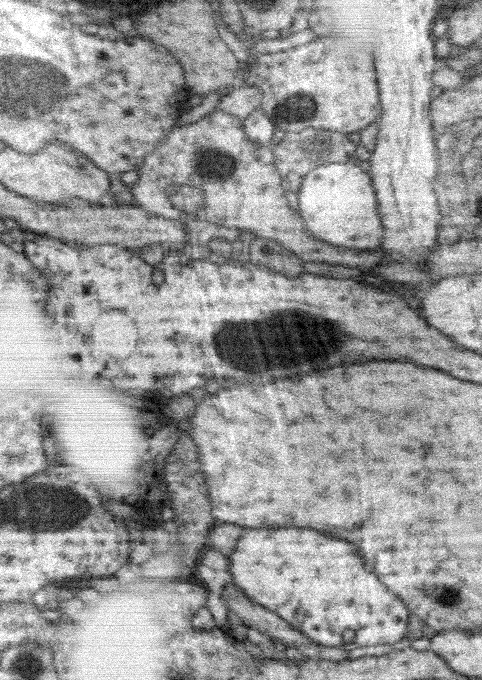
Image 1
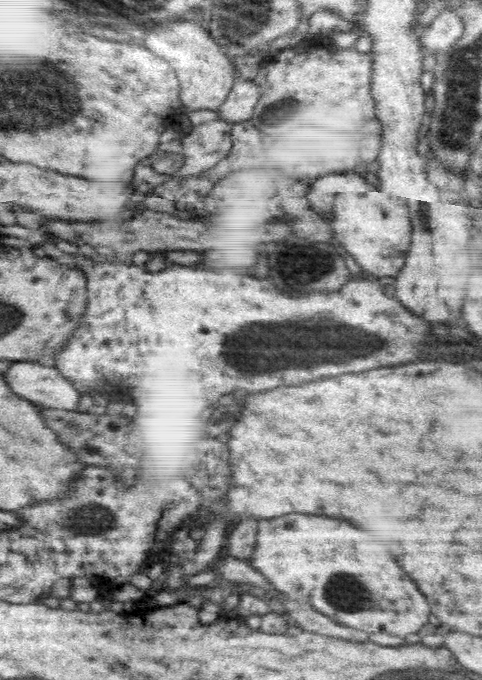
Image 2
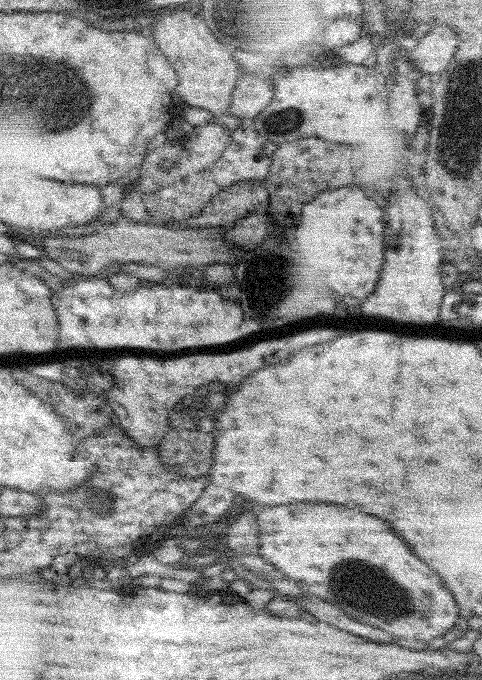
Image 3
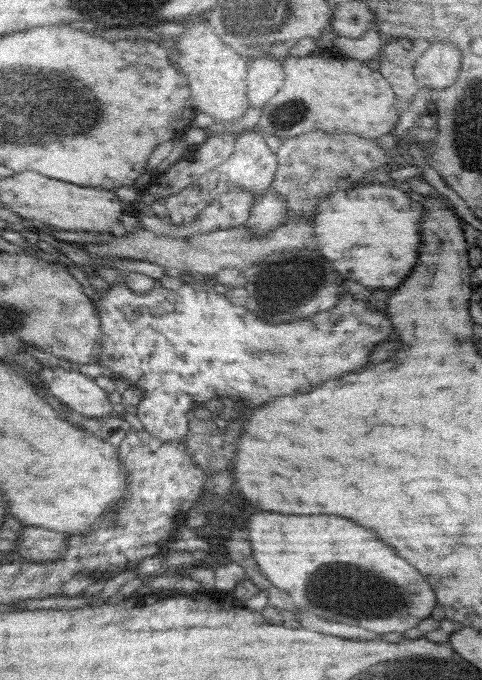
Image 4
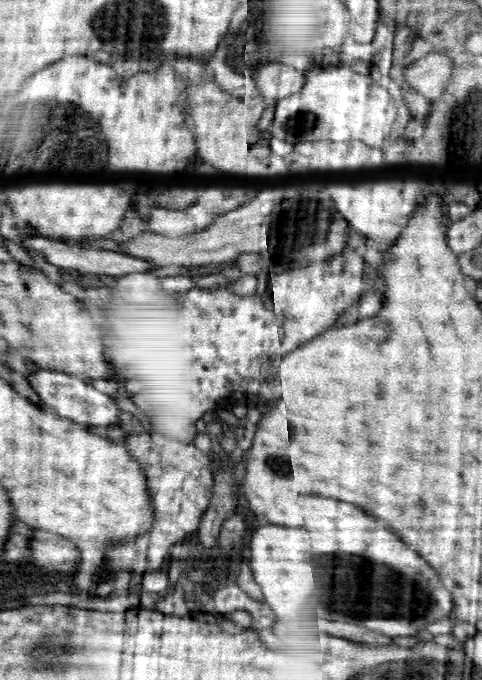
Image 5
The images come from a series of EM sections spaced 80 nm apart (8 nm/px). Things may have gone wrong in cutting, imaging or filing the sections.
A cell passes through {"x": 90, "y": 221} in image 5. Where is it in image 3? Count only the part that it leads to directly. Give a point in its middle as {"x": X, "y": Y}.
{"x": 15, "y": 195}

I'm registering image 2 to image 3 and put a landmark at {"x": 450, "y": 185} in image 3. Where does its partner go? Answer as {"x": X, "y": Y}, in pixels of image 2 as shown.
{"x": 448, "y": 169}

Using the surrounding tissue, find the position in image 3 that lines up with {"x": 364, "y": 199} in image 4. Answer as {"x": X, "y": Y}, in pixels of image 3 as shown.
{"x": 346, "y": 210}

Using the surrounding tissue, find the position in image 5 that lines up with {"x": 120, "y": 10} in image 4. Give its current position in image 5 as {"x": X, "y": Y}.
{"x": 129, "y": 41}

